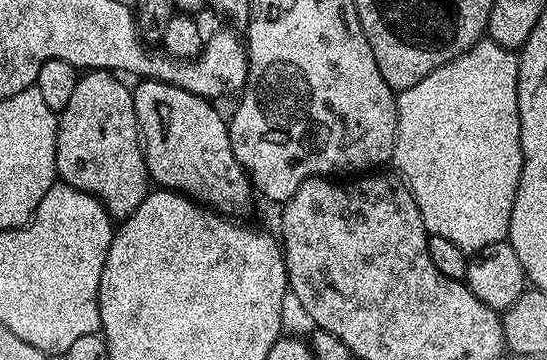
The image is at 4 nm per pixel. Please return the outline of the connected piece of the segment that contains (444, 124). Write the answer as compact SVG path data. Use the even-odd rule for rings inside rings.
M490 38L475 43L462 56L453 59L449 64L442 65L433 73L415 84L413 88L402 90L396 97L396 110L398 112L397 132L395 133L395 152L393 166L410 186L415 199L419 204L419 211L423 216L423 223L427 225L428 235L444 238L457 248L468 254L484 250L490 243L504 241L508 237L508 228L511 223L513 204L515 203L519 177L523 167L523 149L521 148L521 124L519 123L519 105L517 104L517 80L519 79L518 55L506 47L499 45Z

